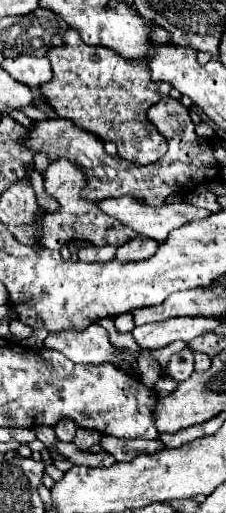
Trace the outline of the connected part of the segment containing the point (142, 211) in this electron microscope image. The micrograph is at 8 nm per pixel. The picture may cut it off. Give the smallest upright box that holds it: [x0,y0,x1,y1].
[97,195,209,241]

